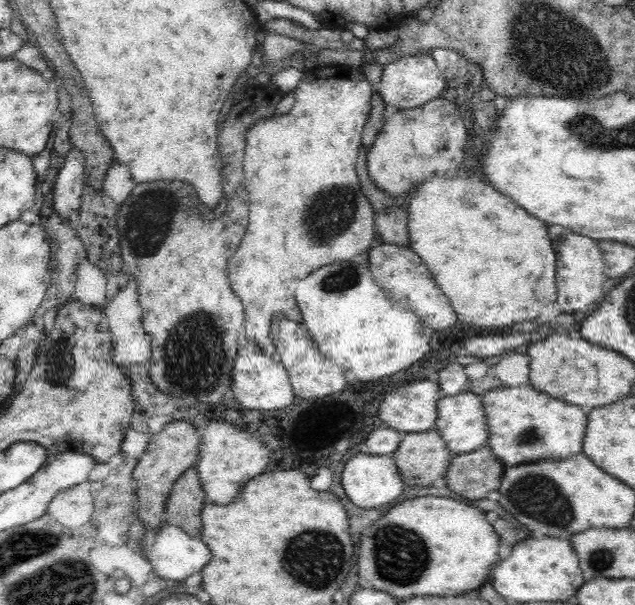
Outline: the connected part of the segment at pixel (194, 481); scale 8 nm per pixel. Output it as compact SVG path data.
M190 466L172 484L165 505L165 518L171 525L180 526L189 536L199 537L201 511L205 503L205 491L197 467Z

